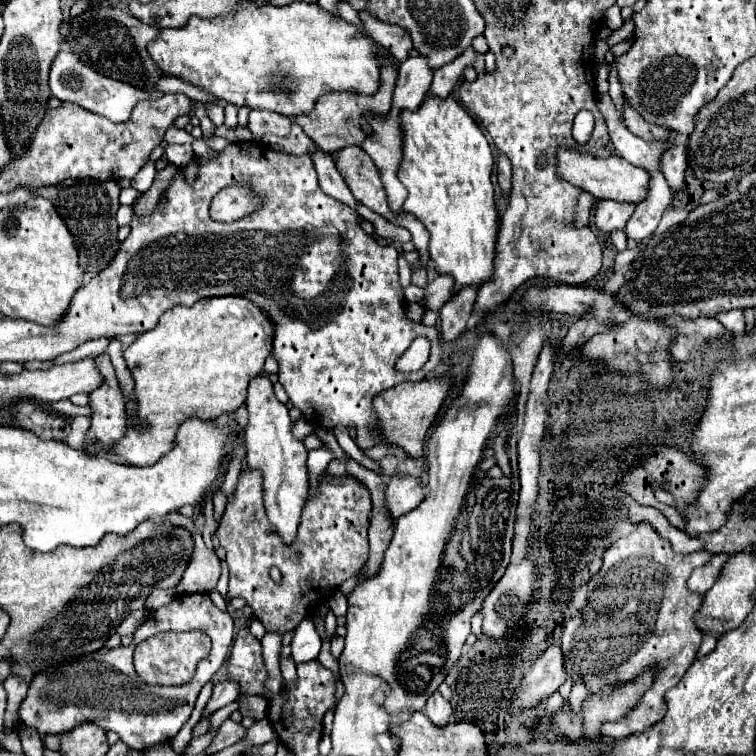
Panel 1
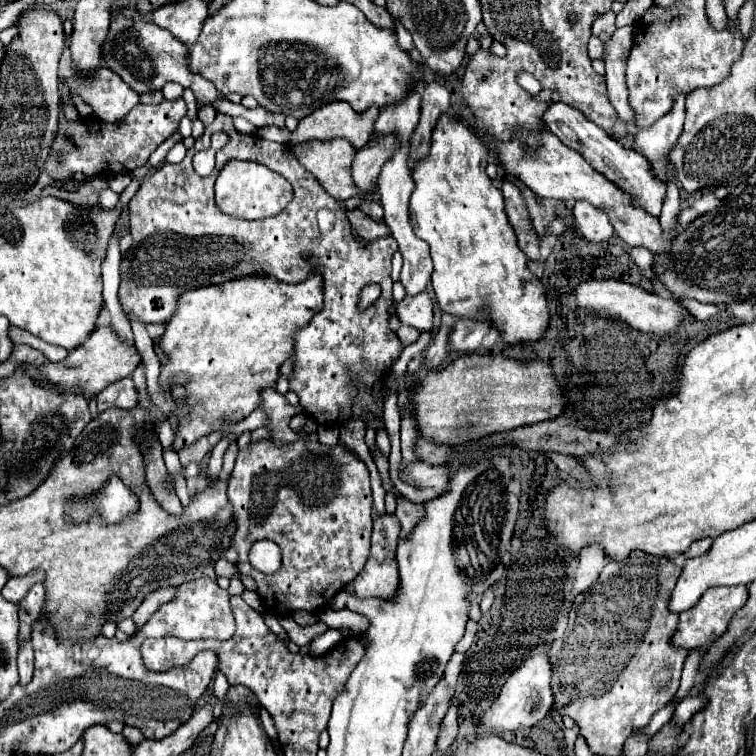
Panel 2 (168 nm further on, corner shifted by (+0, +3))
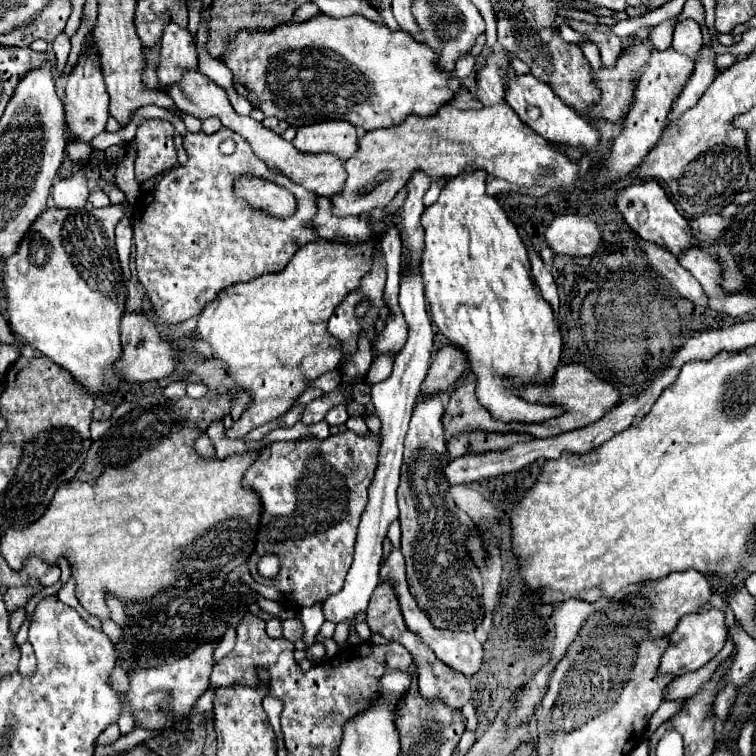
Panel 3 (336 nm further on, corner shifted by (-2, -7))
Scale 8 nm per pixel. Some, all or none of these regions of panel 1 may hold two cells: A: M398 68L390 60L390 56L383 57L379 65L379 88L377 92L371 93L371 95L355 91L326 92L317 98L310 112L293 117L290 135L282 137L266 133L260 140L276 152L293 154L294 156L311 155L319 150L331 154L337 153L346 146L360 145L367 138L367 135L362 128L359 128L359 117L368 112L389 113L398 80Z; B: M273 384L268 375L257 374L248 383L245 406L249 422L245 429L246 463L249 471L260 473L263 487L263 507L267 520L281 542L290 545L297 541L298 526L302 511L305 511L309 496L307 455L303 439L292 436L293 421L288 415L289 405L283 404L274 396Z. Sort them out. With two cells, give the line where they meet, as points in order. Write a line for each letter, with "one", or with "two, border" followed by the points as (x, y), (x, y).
A: two, border (293, 121), (307, 135), (319, 149)
B: one

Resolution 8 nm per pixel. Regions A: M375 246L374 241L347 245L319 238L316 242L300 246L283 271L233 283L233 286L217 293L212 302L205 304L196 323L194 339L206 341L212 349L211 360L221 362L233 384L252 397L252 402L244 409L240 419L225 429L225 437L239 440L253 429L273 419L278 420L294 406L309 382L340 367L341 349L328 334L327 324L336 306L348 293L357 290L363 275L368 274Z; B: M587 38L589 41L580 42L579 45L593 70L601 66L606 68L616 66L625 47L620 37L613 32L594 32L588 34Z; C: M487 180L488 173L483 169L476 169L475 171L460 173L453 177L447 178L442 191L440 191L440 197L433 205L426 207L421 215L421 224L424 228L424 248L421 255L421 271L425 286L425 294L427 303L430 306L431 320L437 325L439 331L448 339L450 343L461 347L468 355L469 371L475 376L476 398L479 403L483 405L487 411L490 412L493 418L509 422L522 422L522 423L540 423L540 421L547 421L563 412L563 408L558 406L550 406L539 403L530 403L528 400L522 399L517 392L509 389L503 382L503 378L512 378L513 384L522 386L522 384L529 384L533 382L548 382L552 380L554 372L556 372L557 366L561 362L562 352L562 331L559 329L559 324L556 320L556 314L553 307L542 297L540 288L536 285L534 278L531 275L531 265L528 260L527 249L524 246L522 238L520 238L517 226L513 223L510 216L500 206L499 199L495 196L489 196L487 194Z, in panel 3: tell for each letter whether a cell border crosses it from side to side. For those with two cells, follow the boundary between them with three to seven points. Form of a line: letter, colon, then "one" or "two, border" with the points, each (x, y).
A: one
B: two, border (589, 39), (596, 47), (603, 65)
C: one

